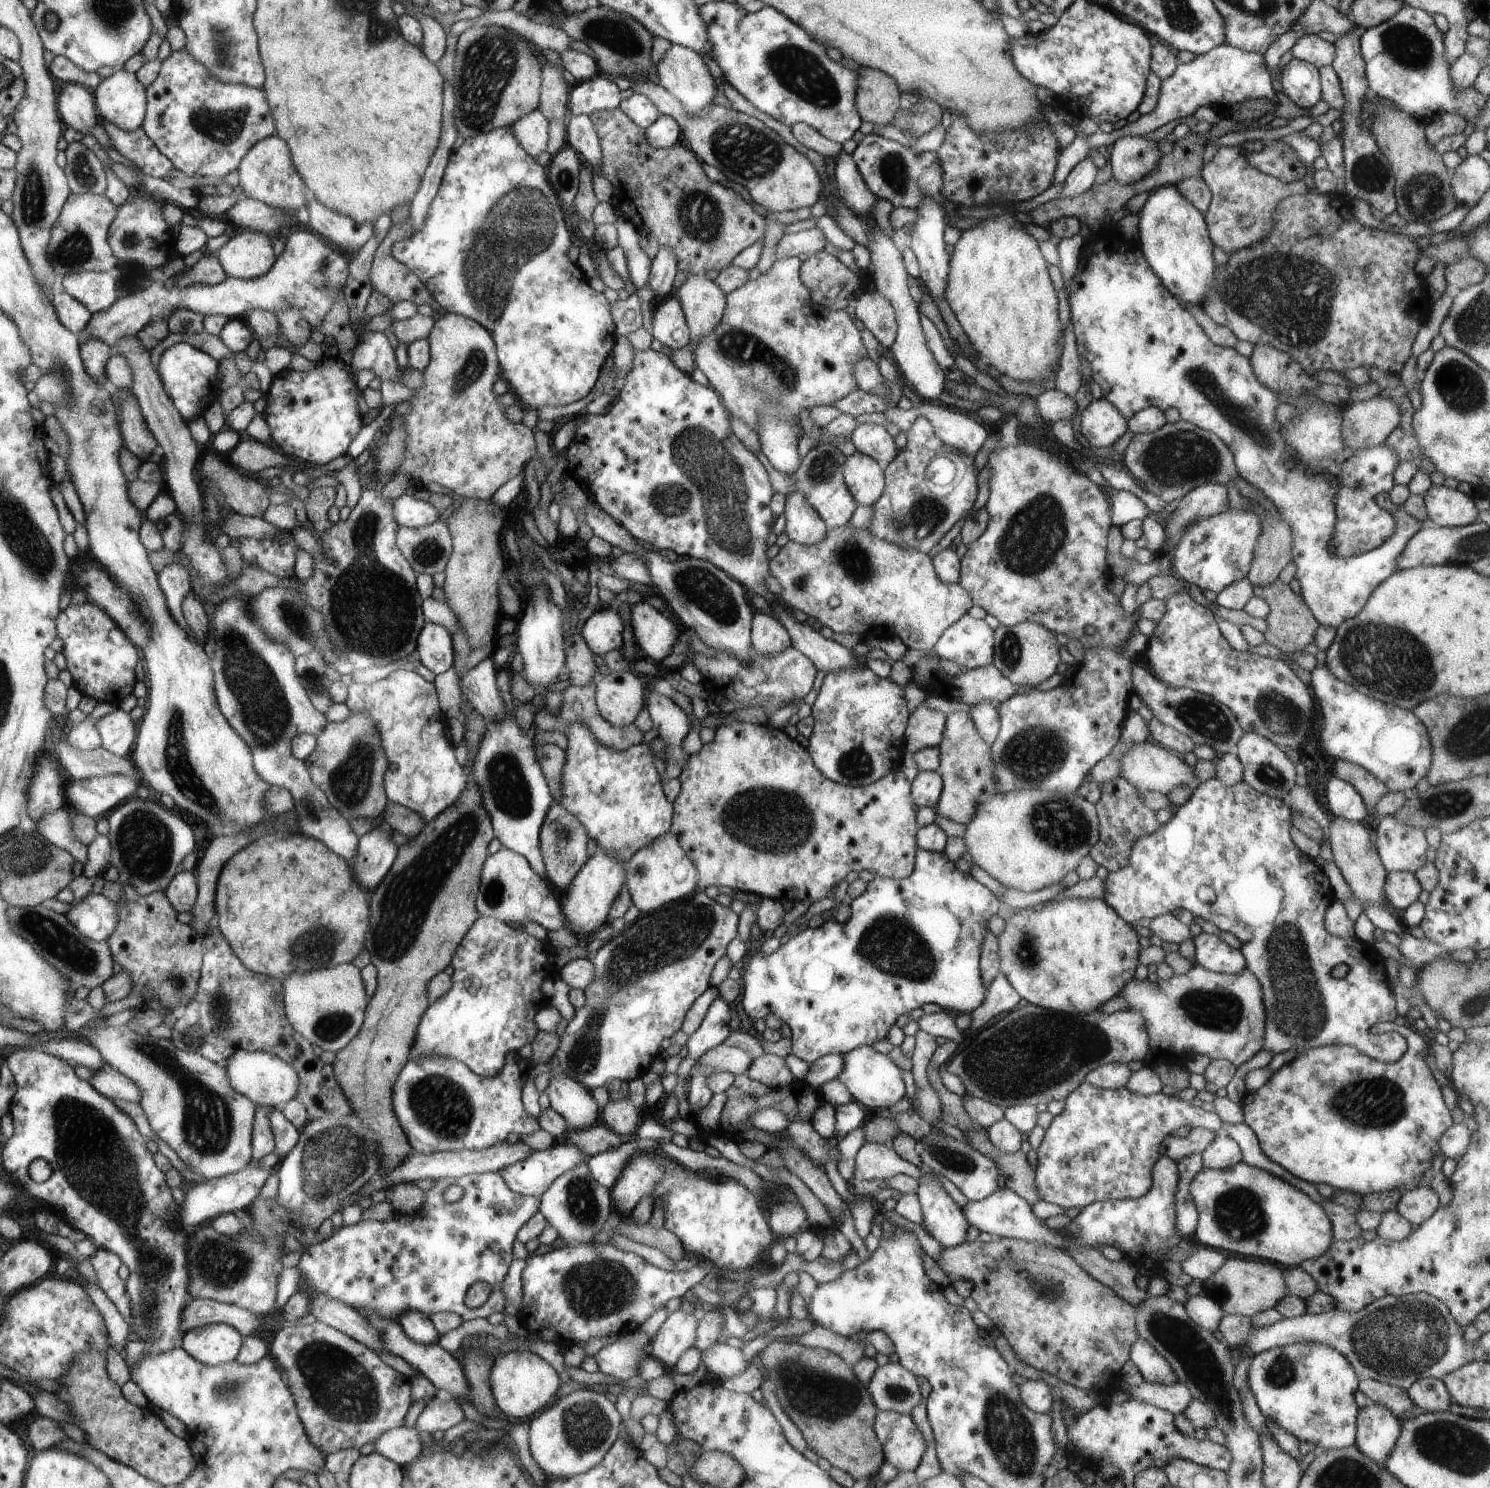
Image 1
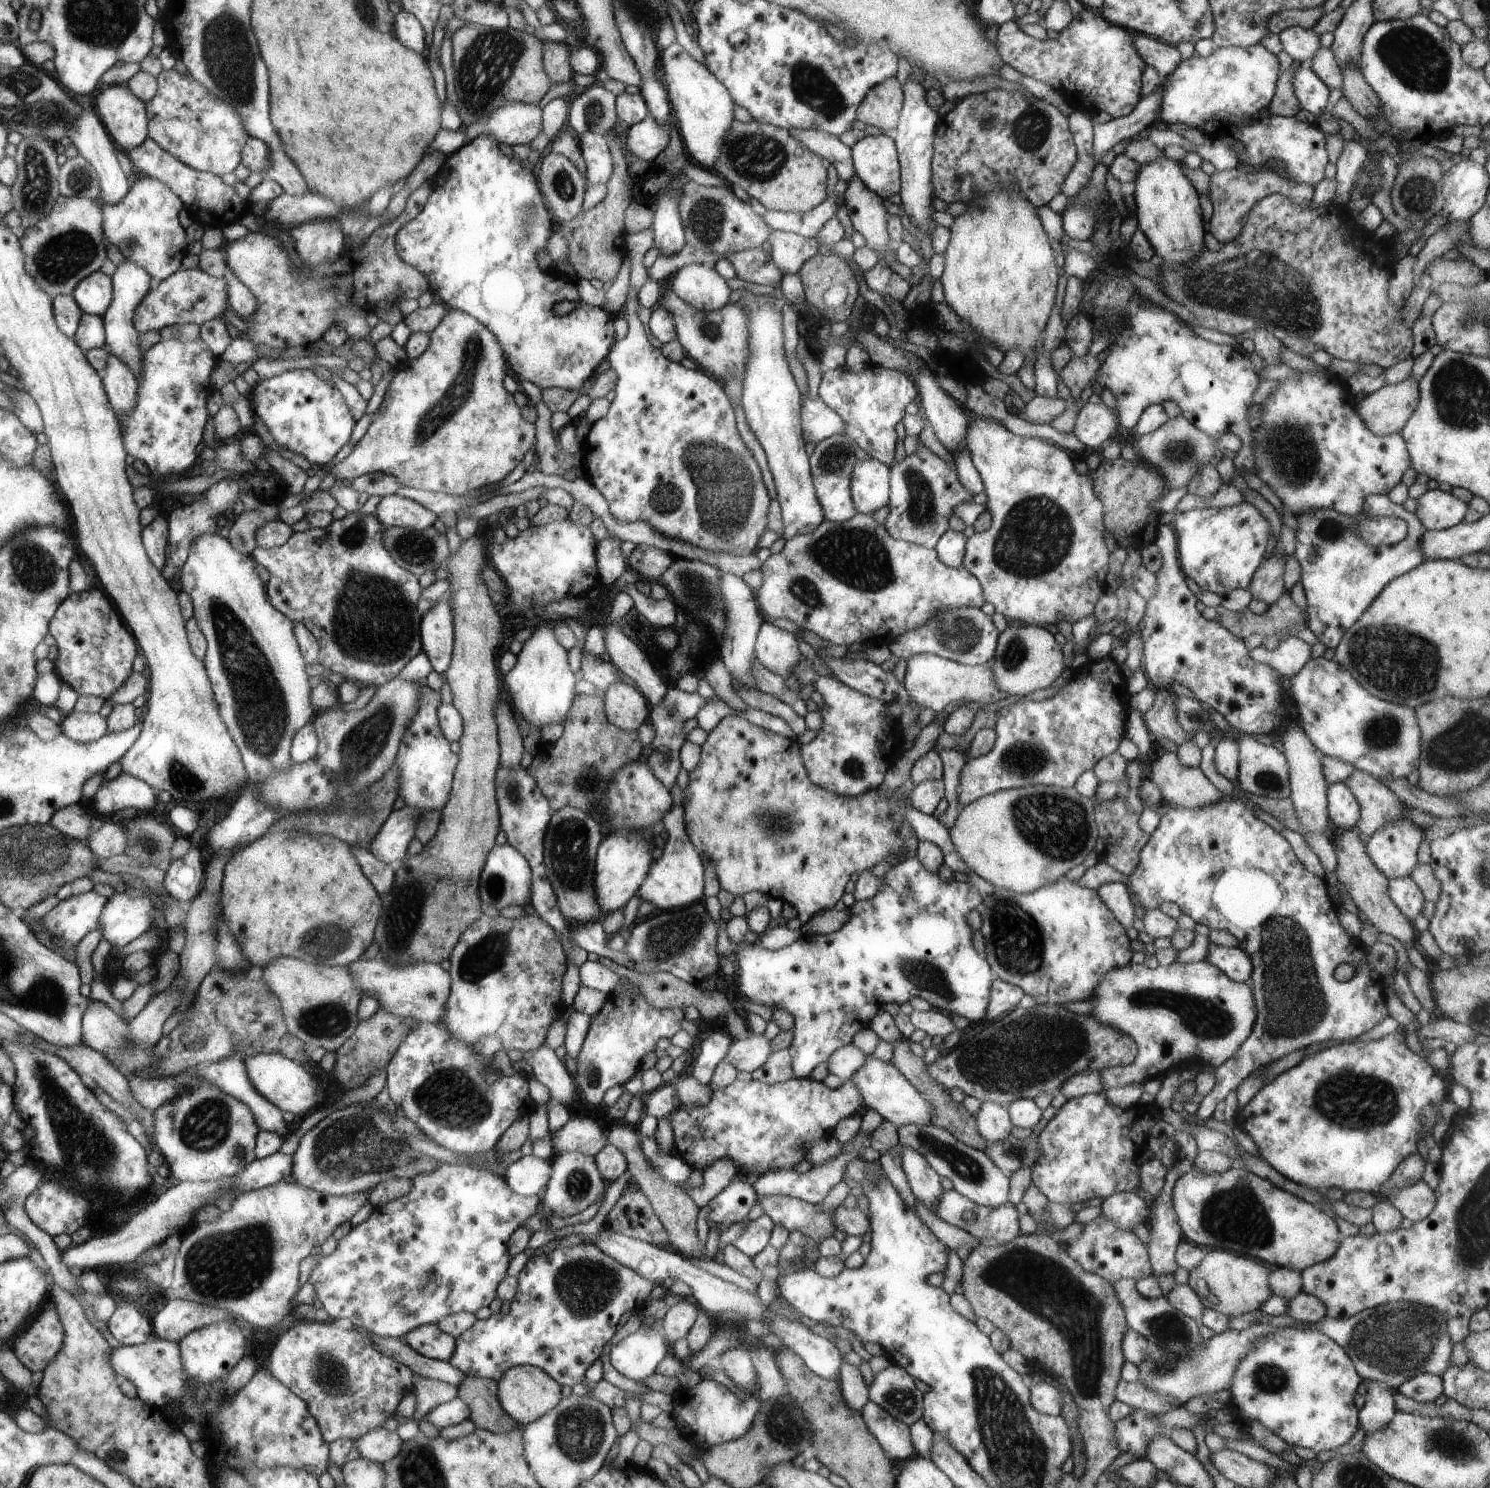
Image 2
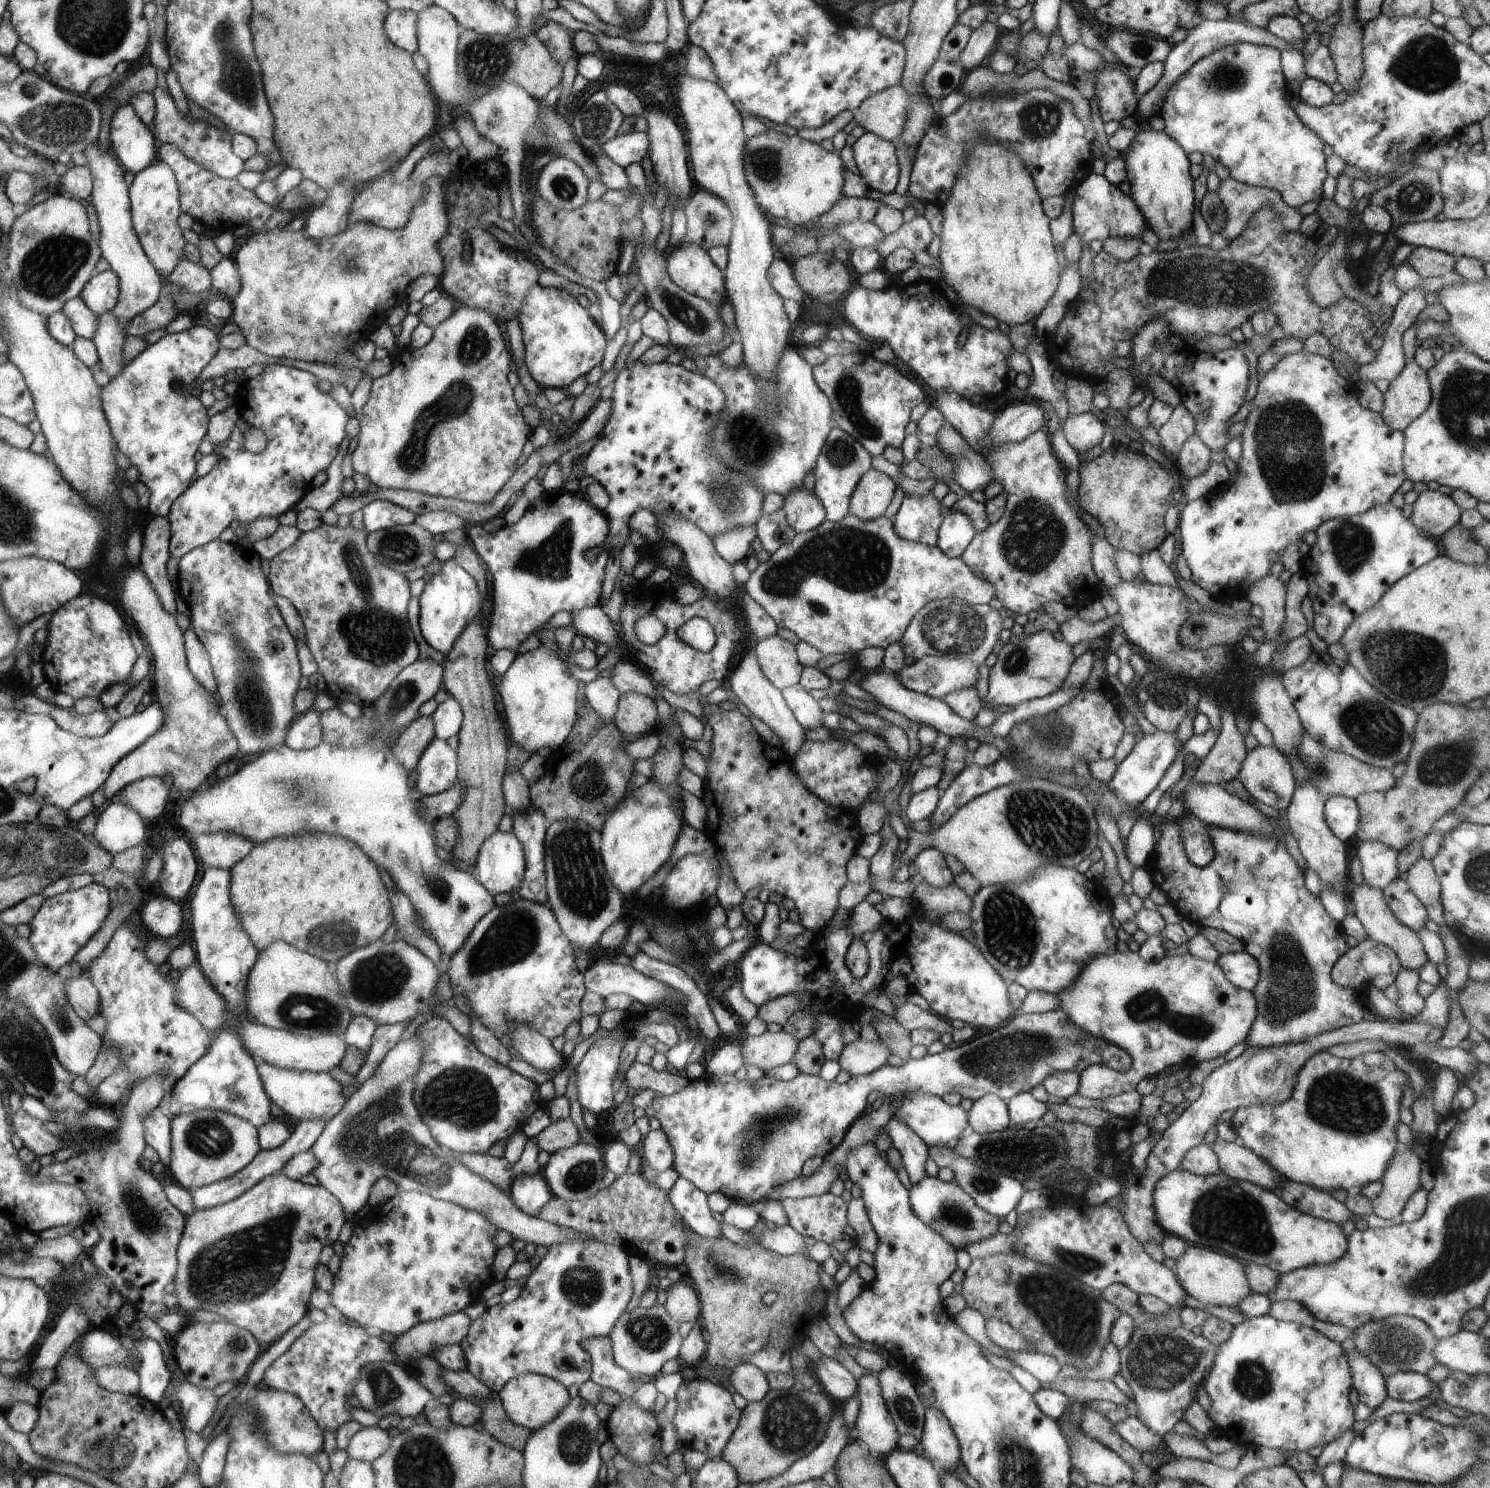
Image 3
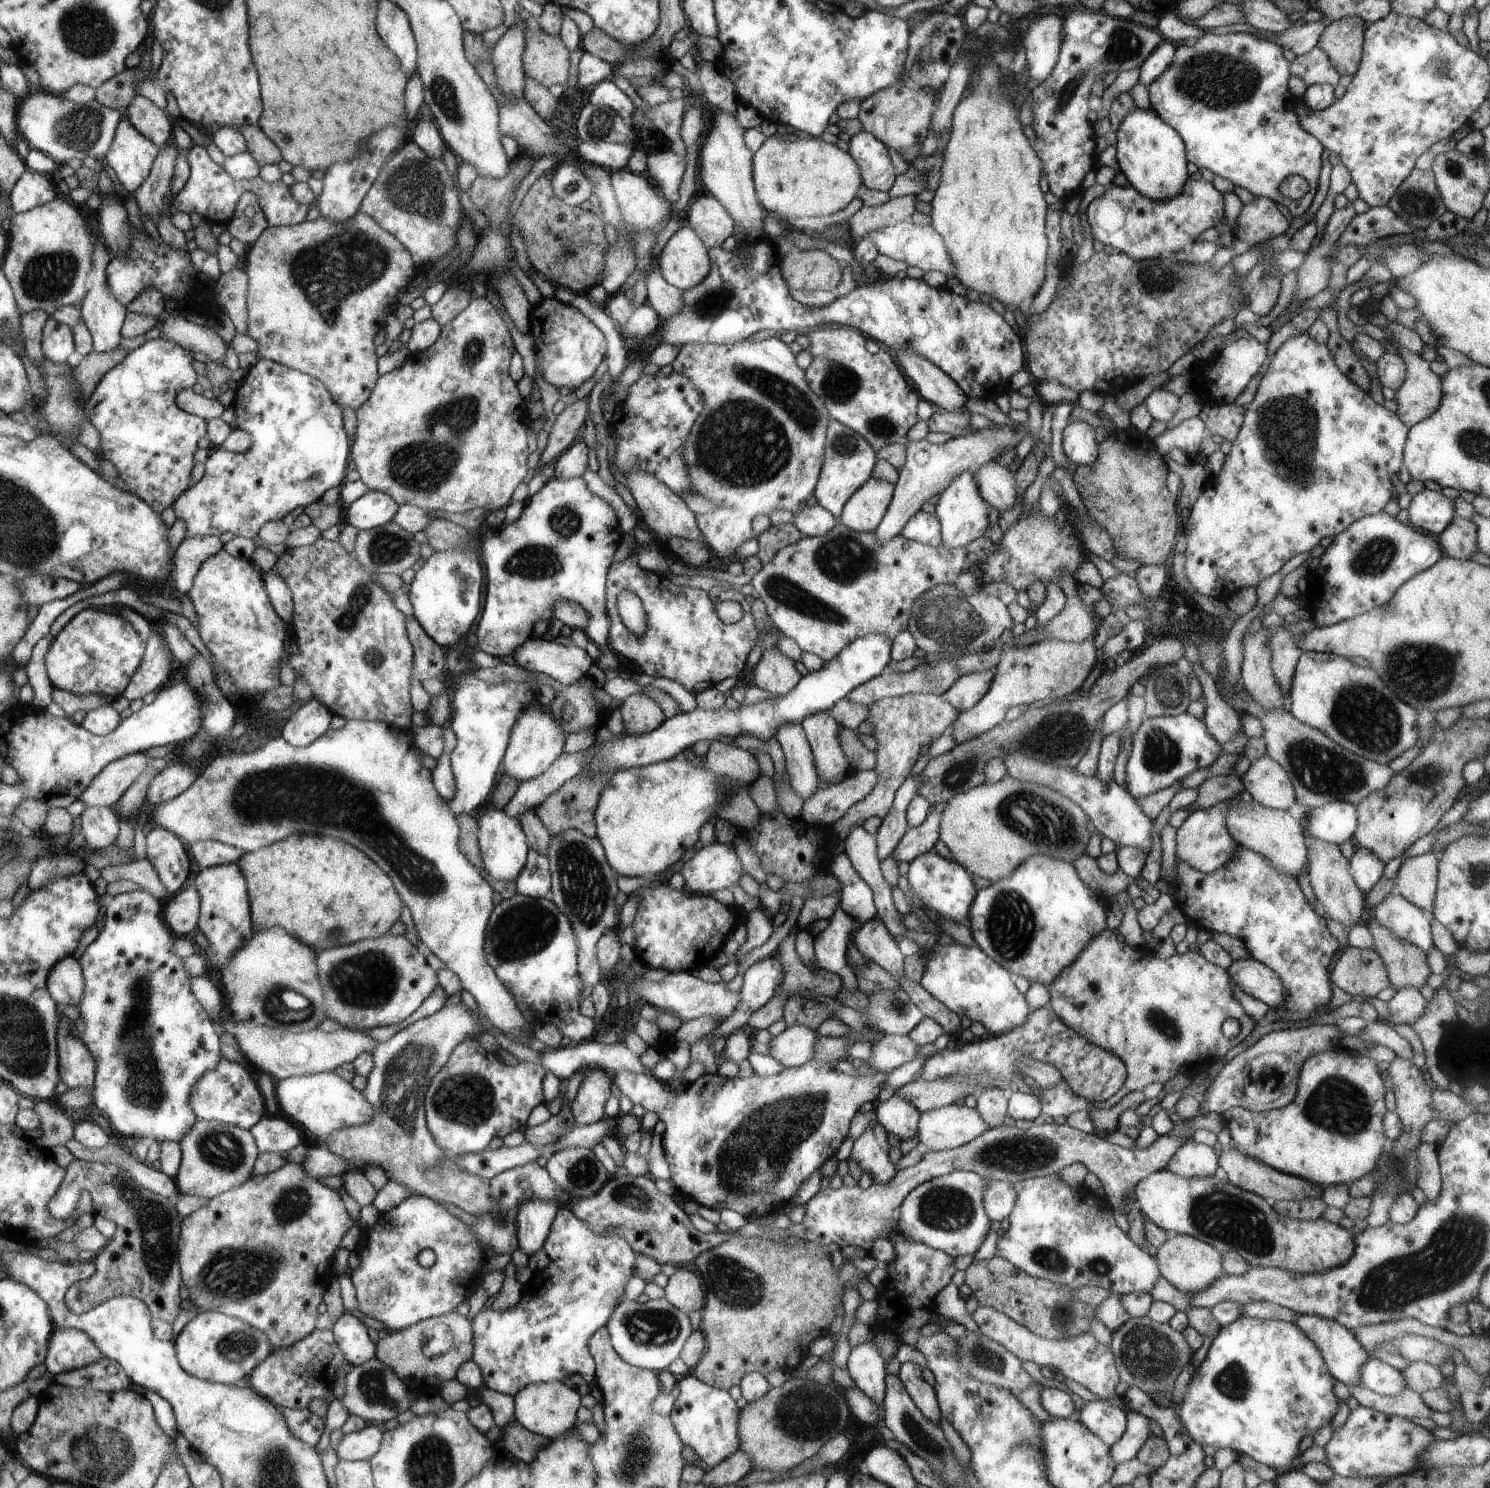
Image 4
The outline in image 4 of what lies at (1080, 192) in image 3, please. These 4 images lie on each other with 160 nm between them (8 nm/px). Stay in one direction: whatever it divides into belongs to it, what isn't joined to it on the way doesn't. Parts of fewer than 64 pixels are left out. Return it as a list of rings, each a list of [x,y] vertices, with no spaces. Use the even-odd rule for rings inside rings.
[[[1191,177],[1186,180],[1182,192],[1167,201],[1149,199],[1130,186],[1122,188],[1112,185],[1088,204],[1086,216],[1093,238],[1105,244],[1106,249],[1122,251],[1134,260],[1142,261],[1173,256],[1174,252],[1182,250],[1186,244],[1194,244],[1205,230],[1215,227],[1224,219],[1224,198],[1211,182],[1204,179],[1195,181]]]

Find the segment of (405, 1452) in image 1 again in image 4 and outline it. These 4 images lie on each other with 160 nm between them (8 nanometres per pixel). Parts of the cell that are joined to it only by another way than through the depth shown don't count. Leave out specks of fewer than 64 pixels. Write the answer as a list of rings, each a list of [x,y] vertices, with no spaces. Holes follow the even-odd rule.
[[[368,1423],[362,1430],[345,1434],[336,1452],[347,1461],[368,1461],[380,1450],[383,1434]]]

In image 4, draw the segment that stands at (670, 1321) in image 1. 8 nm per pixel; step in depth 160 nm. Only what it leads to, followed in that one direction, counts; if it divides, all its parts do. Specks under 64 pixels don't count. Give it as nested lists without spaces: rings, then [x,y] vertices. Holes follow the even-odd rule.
[[[677,1267],[665,1288],[664,1298],[678,1310],[689,1315],[704,1308],[704,1290],[694,1272]]]

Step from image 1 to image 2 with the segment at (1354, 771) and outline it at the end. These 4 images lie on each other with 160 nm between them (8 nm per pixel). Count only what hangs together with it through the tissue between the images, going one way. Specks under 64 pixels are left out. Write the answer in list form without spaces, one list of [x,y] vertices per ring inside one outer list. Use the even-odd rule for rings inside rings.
[[[1356,769],[1345,782],[1360,806],[1361,818],[1355,829],[1366,836],[1384,830],[1386,824],[1404,820],[1408,807],[1399,800],[1380,779]]]

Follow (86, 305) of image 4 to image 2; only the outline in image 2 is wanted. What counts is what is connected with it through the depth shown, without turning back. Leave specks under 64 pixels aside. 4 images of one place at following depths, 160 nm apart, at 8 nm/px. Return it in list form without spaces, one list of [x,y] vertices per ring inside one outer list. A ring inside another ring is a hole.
[[[108,352],[106,368],[101,377],[114,413],[132,414],[136,406],[136,390],[138,390],[137,378],[132,374],[132,370],[112,352]]]

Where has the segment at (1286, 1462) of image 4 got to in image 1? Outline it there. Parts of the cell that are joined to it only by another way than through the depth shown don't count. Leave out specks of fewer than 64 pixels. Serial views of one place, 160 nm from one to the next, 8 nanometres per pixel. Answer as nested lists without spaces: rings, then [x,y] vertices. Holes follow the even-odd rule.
[[[1292,1343],[1272,1347],[1254,1356],[1249,1368],[1248,1384],[1255,1394],[1261,1413],[1291,1432],[1299,1441],[1314,1442],[1319,1451],[1341,1449],[1355,1443],[1358,1405],[1354,1393],[1360,1381],[1353,1366],[1335,1348],[1320,1343]]]

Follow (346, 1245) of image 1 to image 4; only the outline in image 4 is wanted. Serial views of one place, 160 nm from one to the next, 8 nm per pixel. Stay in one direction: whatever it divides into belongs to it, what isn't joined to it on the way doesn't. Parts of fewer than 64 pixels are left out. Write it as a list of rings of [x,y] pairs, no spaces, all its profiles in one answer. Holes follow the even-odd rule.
[[[410,1195],[398,1206],[379,1212],[376,1223],[362,1229],[354,1252],[360,1262],[357,1269],[350,1271],[356,1290],[357,1314],[382,1322],[386,1332],[399,1331],[432,1317],[454,1313],[457,1306],[481,1284],[487,1259],[477,1236],[467,1224],[451,1214],[442,1203],[422,1195]],[[425,1248],[430,1248],[436,1255],[434,1265],[429,1268],[418,1263],[418,1254]]]

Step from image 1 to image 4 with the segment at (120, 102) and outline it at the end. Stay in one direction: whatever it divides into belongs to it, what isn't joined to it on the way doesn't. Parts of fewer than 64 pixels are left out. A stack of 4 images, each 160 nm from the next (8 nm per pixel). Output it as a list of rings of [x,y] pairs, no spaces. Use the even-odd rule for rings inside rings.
[[[125,112],[118,123],[116,136],[108,153],[108,166],[114,170],[118,182],[134,194],[152,172],[161,146],[146,138],[130,121]]]

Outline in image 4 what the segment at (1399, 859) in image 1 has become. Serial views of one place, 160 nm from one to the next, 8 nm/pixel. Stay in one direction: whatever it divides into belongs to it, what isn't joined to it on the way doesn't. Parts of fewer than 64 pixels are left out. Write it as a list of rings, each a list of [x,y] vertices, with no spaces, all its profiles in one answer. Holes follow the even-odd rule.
[[[1356,847],[1349,859],[1350,872],[1358,888],[1368,894],[1372,887],[1384,875],[1386,863],[1370,849]]]

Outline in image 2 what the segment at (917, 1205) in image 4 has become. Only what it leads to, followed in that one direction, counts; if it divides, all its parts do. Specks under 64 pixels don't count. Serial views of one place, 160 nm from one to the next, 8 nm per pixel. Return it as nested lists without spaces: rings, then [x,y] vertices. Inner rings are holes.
[[[944,1190],[944,1194],[940,1196],[940,1200],[932,1208],[932,1212],[934,1216],[938,1216],[938,1219],[944,1220],[950,1226],[956,1226],[956,1228],[960,1228],[980,1240],[994,1238],[999,1244],[1005,1244],[1021,1235],[1020,1214],[1011,1203],[998,1206],[998,1208],[990,1208],[990,1206],[982,1206],[971,1202],[954,1190]]]

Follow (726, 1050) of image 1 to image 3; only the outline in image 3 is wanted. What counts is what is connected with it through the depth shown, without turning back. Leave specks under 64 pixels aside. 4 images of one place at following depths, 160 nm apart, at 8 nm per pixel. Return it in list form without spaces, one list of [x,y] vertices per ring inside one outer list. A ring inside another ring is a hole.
[[[783,1030],[777,1033],[763,1032],[758,1036],[748,1035],[739,1045],[745,1064],[758,1066],[765,1072],[791,1062],[800,1041]]]

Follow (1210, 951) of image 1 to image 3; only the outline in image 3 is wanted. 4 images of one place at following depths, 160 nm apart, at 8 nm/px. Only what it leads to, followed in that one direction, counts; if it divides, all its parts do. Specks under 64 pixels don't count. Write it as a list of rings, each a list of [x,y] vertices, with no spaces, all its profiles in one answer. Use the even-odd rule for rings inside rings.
[[[1246,951],[1220,955],[1215,962],[1226,978],[1238,988],[1252,991],[1260,978],[1258,961]]]

